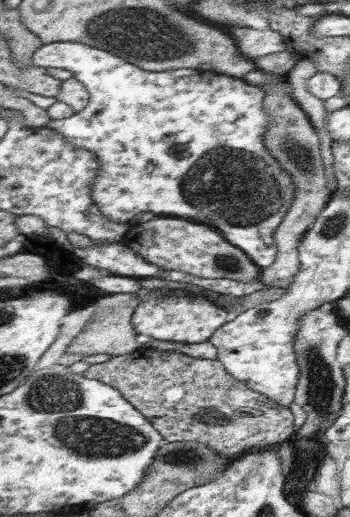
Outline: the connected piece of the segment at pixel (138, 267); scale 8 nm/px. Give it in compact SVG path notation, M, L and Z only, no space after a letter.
M69 234L69 237L76 246L76 256L96 268L109 270L113 275L145 278L163 270L162 267L146 262L134 250L122 246L121 242L99 244L100 246L94 246L94 242L91 242L92 246L89 246L84 234Z

